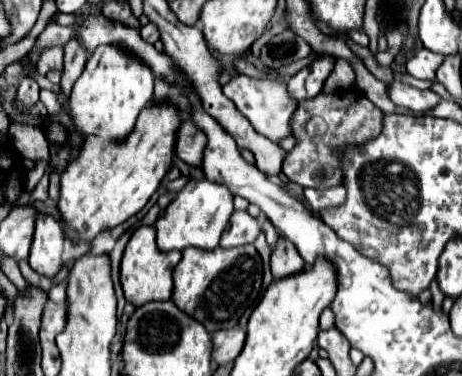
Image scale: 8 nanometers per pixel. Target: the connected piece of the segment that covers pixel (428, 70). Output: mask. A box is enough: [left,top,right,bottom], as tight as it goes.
[407,47,441,79]

